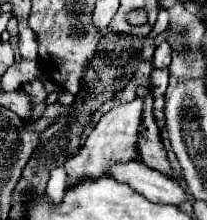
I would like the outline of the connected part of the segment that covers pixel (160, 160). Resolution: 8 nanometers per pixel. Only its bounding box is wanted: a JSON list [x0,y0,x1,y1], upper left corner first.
[138,87,172,177]

